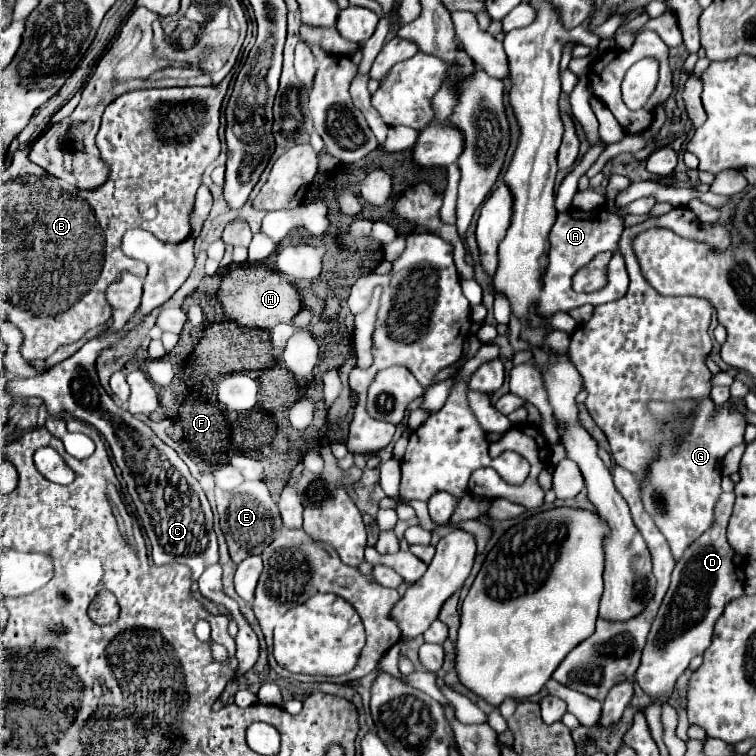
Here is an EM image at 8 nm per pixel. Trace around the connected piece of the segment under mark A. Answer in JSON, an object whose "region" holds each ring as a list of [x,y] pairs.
{"region":[[[605,206],[597,208],[593,212],[581,212],[581,210],[561,212],[557,216],[557,222],[551,228],[551,234],[549,234],[549,240],[551,240],[549,266],[547,266],[547,270],[543,274],[543,290],[541,290],[541,296],[537,300],[535,312],[541,318],[551,318],[557,312],[569,312],[569,310],[573,310],[577,306],[583,306],[583,304],[599,306],[599,304],[613,302],[613,300],[619,300],[621,296],[625,296],[629,276],[627,276],[623,258],[611,258],[611,262],[609,262],[609,284],[603,290],[593,292],[593,294],[577,294],[571,288],[573,274],[581,266],[585,266],[587,262],[591,262],[591,258],[597,252],[605,252],[605,250],[617,252],[619,250],[617,242],[621,238],[621,232],[623,232],[623,216],[611,214]]]}

